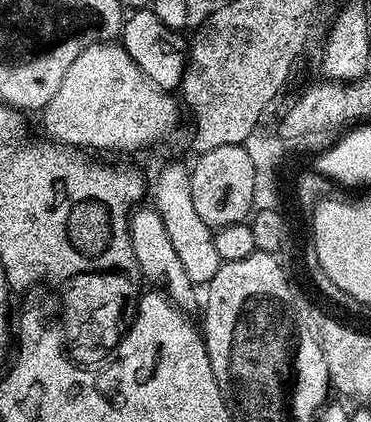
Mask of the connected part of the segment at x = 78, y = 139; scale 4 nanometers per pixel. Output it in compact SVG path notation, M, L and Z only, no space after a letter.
M98 43L75 58L59 90L41 110L41 122L46 137L56 143L80 150L135 152L161 141L178 126L181 104L171 96L148 79L120 43Z

